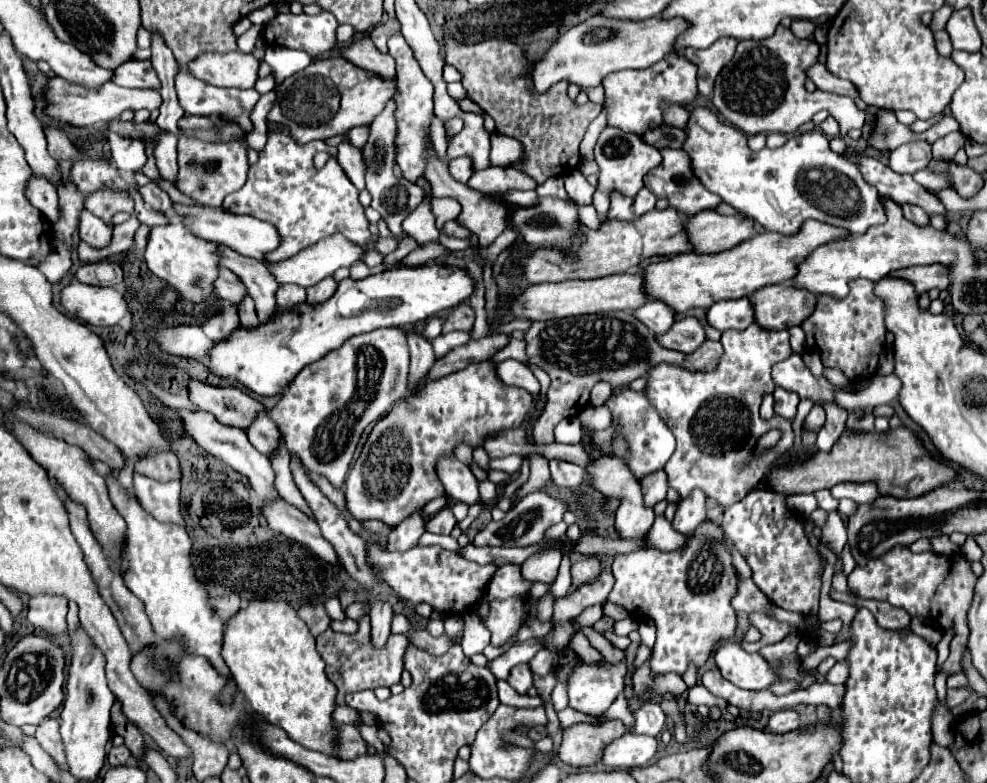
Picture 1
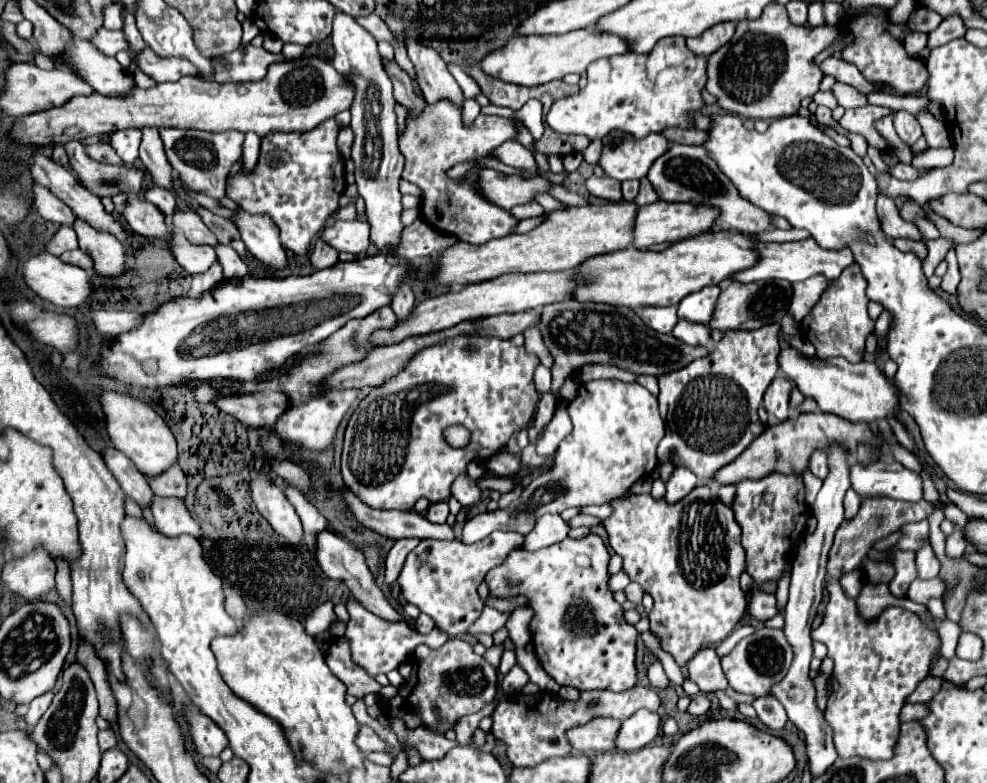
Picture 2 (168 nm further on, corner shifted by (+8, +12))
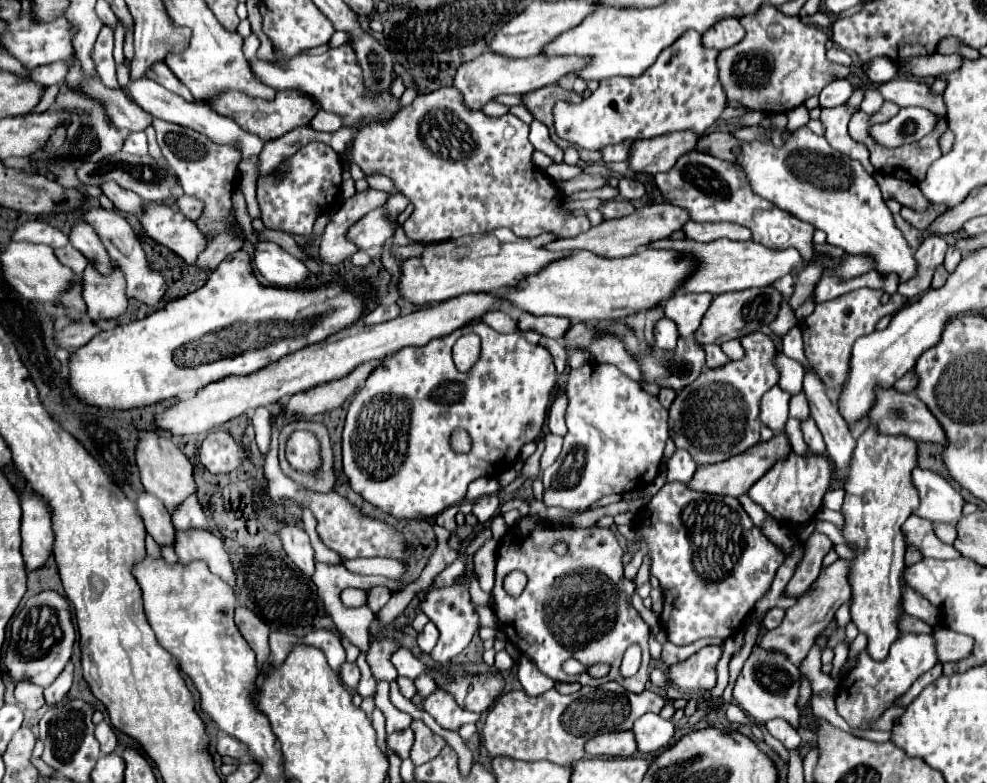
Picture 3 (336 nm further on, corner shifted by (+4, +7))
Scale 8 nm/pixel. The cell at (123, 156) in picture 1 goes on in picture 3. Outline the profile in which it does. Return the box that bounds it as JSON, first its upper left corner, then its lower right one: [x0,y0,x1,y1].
[122,133,148,155]

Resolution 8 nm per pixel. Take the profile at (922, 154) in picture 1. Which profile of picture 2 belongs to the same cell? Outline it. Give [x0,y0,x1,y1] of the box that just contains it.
[894,112,922,146]

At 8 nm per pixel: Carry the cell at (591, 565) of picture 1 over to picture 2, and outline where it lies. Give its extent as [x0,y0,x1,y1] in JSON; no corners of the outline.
[486,534,636,692]

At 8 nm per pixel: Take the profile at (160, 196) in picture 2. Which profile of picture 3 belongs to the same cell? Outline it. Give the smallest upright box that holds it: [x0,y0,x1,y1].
[176,195,202,221]

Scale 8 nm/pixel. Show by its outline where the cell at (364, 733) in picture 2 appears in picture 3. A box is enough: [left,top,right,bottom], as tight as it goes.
[388,727,414,759]

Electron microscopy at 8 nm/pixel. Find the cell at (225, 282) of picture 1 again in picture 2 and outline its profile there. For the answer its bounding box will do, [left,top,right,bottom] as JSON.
[170,232,216,276]

